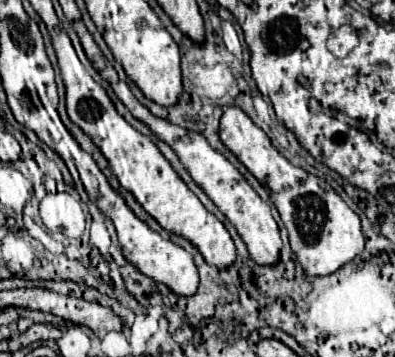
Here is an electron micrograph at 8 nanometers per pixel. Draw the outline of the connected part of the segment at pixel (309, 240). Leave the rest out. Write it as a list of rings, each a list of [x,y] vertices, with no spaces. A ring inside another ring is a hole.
[[[228,106],[220,118],[220,140],[224,142],[224,146],[248,168],[248,172],[268,190],[270,200],[274,202],[274,206],[280,212],[280,218],[288,230],[290,236],[290,246],[292,252],[296,256],[296,260],[300,262],[300,266],[304,268],[304,272],[308,276],[324,276],[324,274],[332,274],[336,272],[340,266],[344,266],[346,262],[354,260],[362,250],[364,250],[364,234],[360,230],[360,218],[354,210],[350,210],[350,206],[332,190],[330,184],[326,184],[324,180],[308,174],[302,168],[292,166],[270,142],[270,138],[264,134],[262,128],[258,128],[240,108],[236,106]]]

